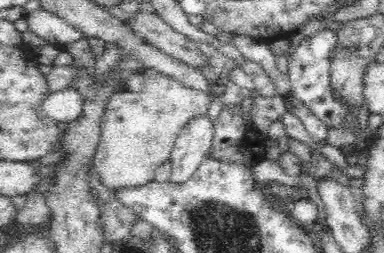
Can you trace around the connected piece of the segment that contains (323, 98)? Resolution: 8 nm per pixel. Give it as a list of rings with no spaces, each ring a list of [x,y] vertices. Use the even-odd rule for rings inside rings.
[[[320,29],[310,37],[298,42],[298,46],[288,54],[286,76],[290,82],[289,92],[285,95],[287,99],[296,99],[306,111],[312,113],[326,129],[348,129],[352,131],[358,127],[358,112],[356,104],[348,104],[341,94],[334,90],[331,83],[329,66],[336,46],[336,35],[331,29]]]

